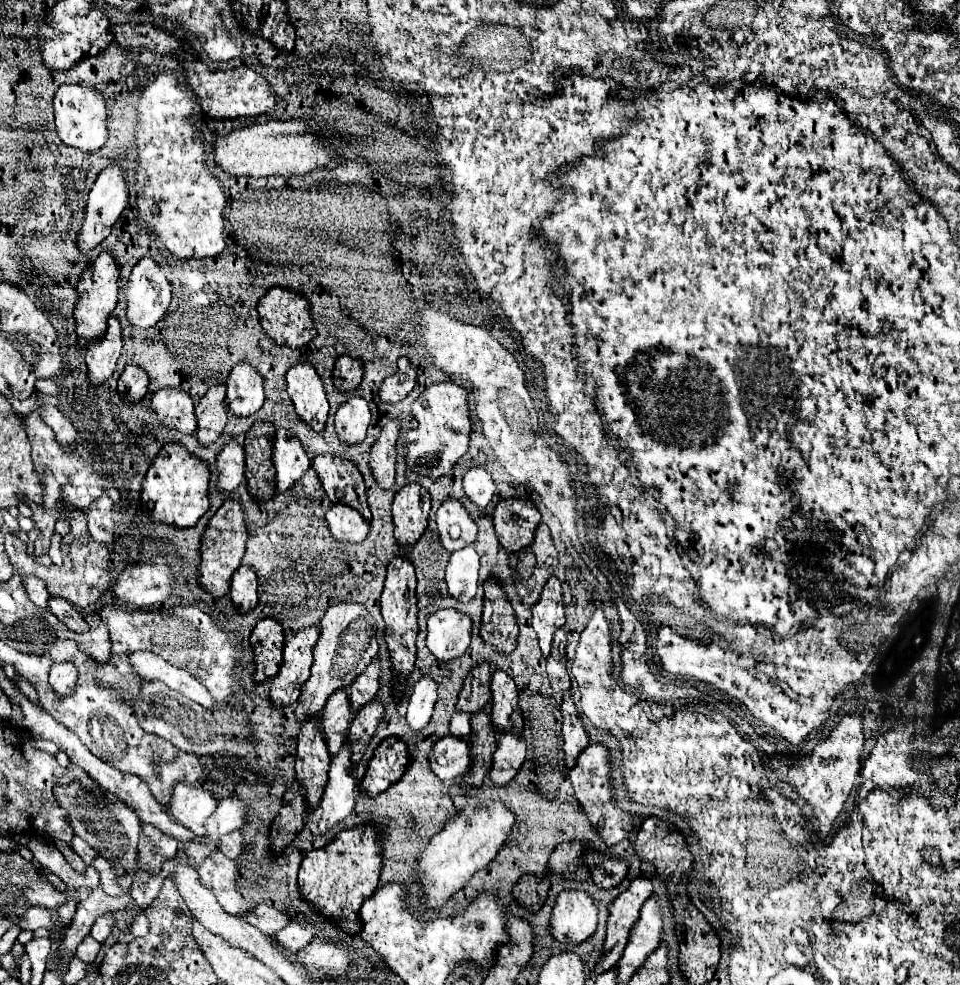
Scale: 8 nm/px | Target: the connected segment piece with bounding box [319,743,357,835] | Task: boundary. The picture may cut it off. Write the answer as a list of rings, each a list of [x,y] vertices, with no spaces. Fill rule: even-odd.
[[[349,743],[341,747],[341,751],[331,759],[329,781],[325,785],[325,793],[321,799],[321,819],[319,831],[325,835],[333,825],[341,823],[353,813],[355,805],[355,789],[357,781],[349,773],[351,767],[351,749]]]

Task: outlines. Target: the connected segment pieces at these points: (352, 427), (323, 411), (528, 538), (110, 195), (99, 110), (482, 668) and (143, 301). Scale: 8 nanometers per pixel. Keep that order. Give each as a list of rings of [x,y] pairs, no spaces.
[[[357,395],[349,397],[349,401],[343,403],[335,413],[335,431],[341,443],[359,445],[365,439],[369,419],[371,419],[369,403]]]
[[[299,363],[287,373],[287,393],[295,405],[297,415],[317,433],[325,429],[329,403],[323,381],[309,363]]]
[[[505,499],[495,505],[493,527],[499,543],[509,553],[525,549],[533,541],[539,523],[541,515],[531,501]]]
[[[109,165],[99,173],[89,193],[89,201],[85,207],[85,221],[77,237],[77,249],[83,255],[93,251],[103,239],[107,239],[111,227],[125,209],[127,199],[129,193],[123,171],[117,165]]]
[[[61,85],[53,99],[53,111],[55,111],[55,129],[65,145],[91,153],[101,149],[103,143],[107,141],[105,99],[101,97],[101,93],[97,93],[97,89],[83,85]]]
[[[481,663],[467,675],[463,689],[459,693],[457,709],[473,715],[485,709],[489,701],[491,701],[491,669],[487,663]]]
[[[143,257],[135,267],[133,273],[129,277],[129,285],[127,285],[127,319],[131,325],[141,327],[141,329],[149,329],[153,327],[167,311],[169,301],[171,301],[171,283],[165,279],[161,267],[157,267],[157,263],[149,257]]]

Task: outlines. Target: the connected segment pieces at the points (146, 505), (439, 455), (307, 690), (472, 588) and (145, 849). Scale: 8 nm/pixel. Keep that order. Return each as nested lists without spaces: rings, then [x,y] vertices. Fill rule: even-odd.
[[[167,443],[159,455],[153,459],[147,477],[141,485],[141,511],[151,515],[157,523],[169,525],[173,529],[193,527],[201,515],[209,509],[209,467],[207,463],[193,457],[183,445]]]
[[[455,383],[431,385],[413,403],[411,417],[413,417],[413,427],[405,433],[407,469],[413,471],[415,467],[419,467],[417,473],[421,473],[423,467],[427,467],[429,473],[423,477],[433,477],[433,479],[447,475],[455,465],[455,461],[463,453],[467,453],[467,447],[469,447],[471,419],[469,419],[469,407],[467,407],[467,391]]]
[[[339,603],[327,609],[325,617],[319,623],[319,641],[313,647],[313,665],[311,677],[301,687],[299,697],[299,715],[311,719],[319,715],[325,707],[329,695],[337,689],[349,687],[355,677],[365,671],[365,667],[377,655],[377,637],[375,637],[375,619],[363,605],[357,603]]]
[[[473,547],[459,549],[449,557],[445,569],[445,583],[451,597],[469,603],[477,593],[477,579],[479,579],[479,555]]]
[[[151,825],[142,827],[139,839],[139,857],[137,858],[138,870],[145,870],[151,875],[157,875],[162,864],[173,859],[179,851],[179,841],[173,837],[165,837],[159,829]]]

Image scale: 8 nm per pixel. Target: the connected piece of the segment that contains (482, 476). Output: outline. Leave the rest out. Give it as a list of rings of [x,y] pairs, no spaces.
[[[471,467],[463,477],[463,491],[473,505],[485,509],[495,495],[495,483],[491,479],[491,473],[481,467]]]

